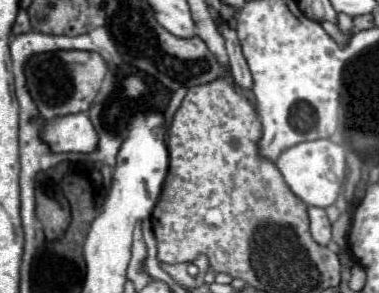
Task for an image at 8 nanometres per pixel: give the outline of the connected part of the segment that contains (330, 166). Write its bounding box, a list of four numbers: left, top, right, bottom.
[275,140,345,208]

